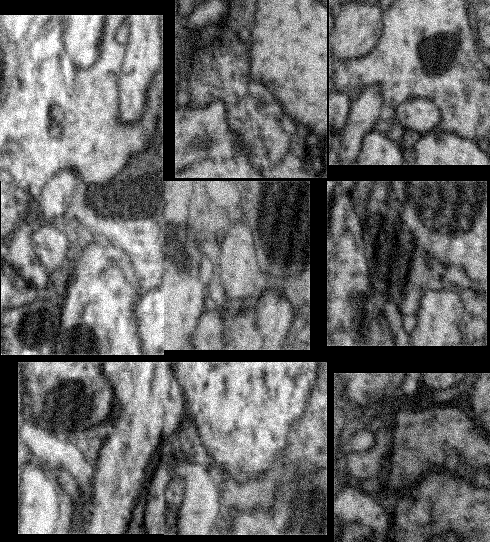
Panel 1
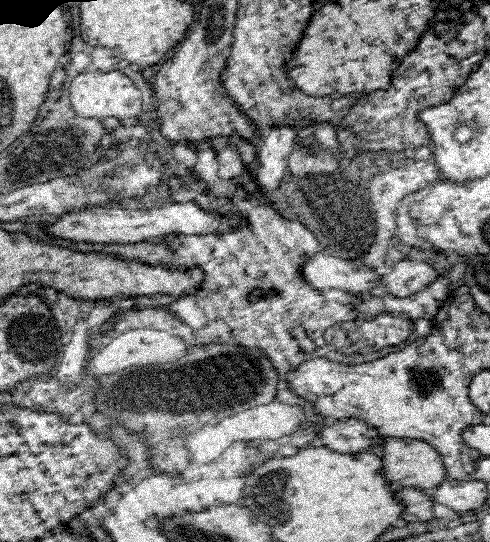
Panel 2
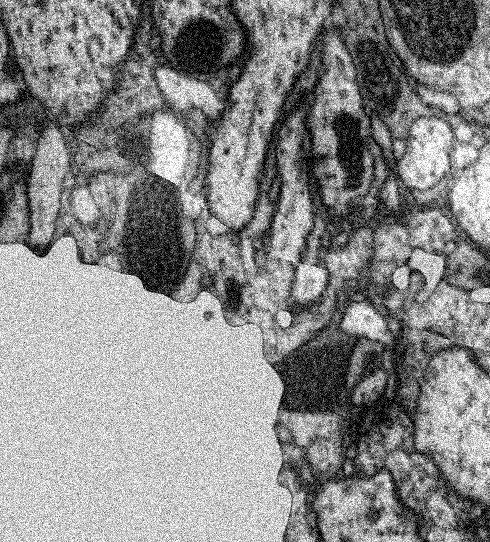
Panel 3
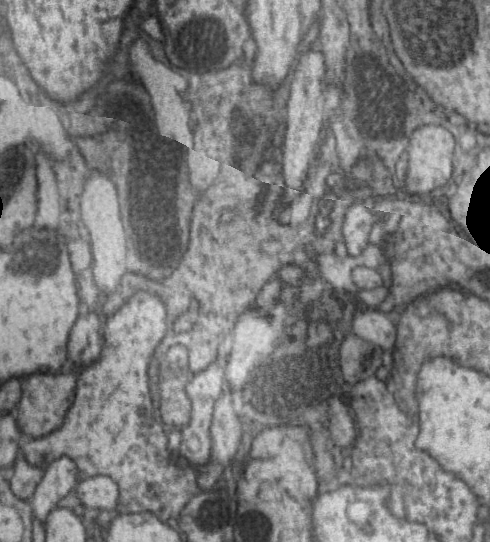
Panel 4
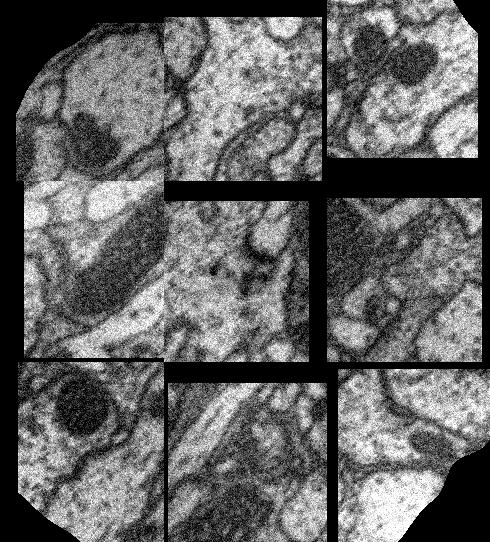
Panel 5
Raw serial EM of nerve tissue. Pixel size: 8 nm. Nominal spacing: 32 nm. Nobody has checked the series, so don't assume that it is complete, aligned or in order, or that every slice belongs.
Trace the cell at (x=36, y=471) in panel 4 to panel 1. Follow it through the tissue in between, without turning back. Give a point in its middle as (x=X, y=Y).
(x=336, y=112)

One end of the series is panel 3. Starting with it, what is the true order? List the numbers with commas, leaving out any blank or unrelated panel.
3, 1, 2, 5, 4

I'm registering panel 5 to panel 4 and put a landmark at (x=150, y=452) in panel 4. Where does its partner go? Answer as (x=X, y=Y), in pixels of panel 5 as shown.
(x=288, y=85)

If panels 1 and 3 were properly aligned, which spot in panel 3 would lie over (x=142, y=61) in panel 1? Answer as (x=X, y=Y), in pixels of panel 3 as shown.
(x=292, y=220)

